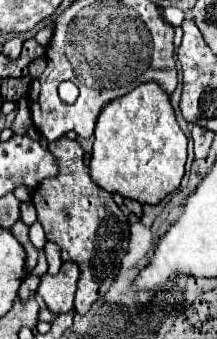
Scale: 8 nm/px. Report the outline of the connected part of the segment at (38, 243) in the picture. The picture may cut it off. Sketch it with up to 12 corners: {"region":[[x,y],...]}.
{"region":[[40,222],[30,226],[30,240],[44,248],[46,236]]}

